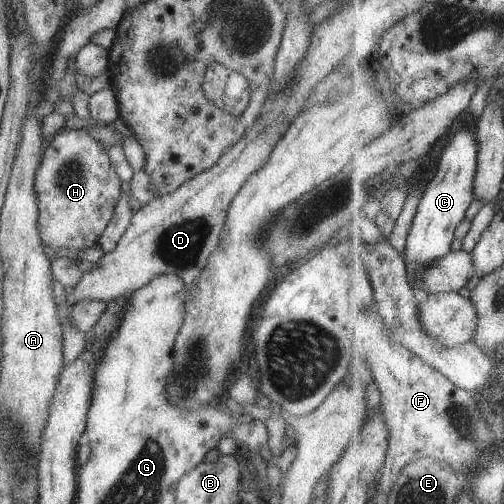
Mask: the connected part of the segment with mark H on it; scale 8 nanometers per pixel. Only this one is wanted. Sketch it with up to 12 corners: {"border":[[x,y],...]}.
{"border":[[56,130],[33,178],[41,242],[95,246],[121,183],[89,132]]}

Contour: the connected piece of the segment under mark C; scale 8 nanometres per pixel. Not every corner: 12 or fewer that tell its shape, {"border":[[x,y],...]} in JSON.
{"border":[[476,128],[440,156],[409,232],[417,278],[451,252],[475,198]]}

